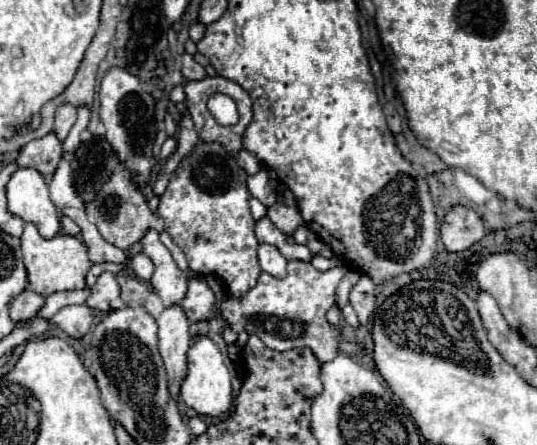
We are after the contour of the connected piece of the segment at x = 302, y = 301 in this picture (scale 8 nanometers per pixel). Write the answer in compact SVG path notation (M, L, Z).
M288 262L288 274L284 278L274 278L262 274L258 284L242 298L226 298L220 306L220 314L234 332L246 330L256 334L272 350L292 350L310 348L320 364L330 362L338 356L338 344L344 340L338 326L326 320L326 312L336 304L336 286L346 274L346 266L330 268L328 272L316 270L310 262Z

